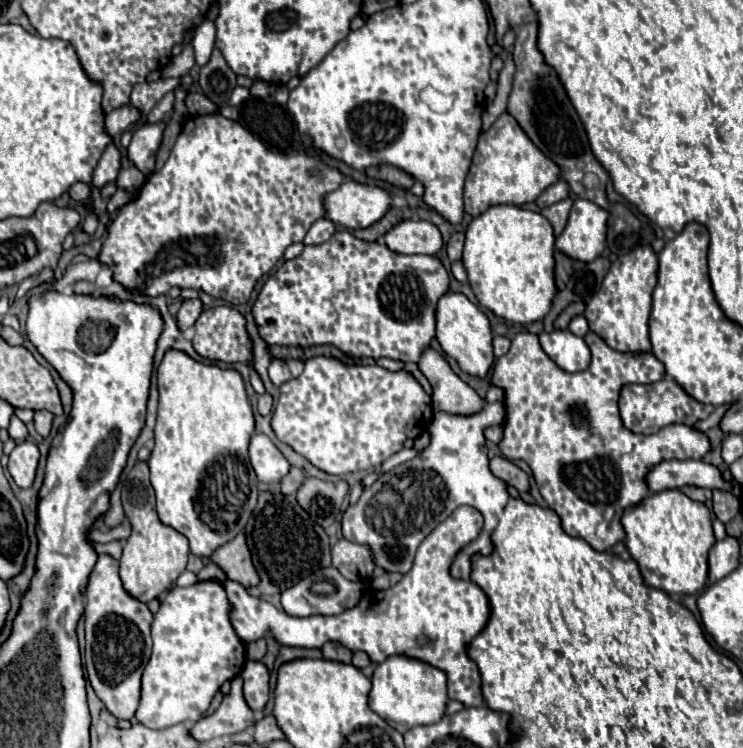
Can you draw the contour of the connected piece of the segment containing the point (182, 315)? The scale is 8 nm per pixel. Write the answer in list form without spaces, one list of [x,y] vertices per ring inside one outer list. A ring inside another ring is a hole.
[[[197,298],[197,300],[183,300],[179,312],[177,312],[177,324],[179,324],[179,330],[187,330],[189,326],[195,324],[195,320],[199,318],[201,312],[203,312],[203,302]]]

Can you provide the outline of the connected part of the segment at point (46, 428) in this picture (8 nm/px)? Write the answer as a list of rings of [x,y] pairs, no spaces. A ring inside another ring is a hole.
[[[39,410],[39,412],[35,412],[35,418],[33,418],[33,422],[35,422],[35,428],[37,428],[37,432],[45,438],[45,436],[49,436],[49,432],[51,432],[51,424],[53,424],[53,414],[51,412],[47,412],[47,410]]]

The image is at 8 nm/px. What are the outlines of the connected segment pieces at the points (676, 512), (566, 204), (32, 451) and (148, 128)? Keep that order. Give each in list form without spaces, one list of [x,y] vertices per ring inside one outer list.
[[[663,490],[647,496],[641,504],[623,512],[625,546],[639,564],[647,586],[667,594],[695,594],[707,584],[707,554],[715,544],[711,512],[705,504],[687,498],[679,490]]]
[[[565,198],[565,200],[561,200],[557,204],[551,204],[551,206],[547,206],[547,208],[541,210],[541,214],[551,222],[551,226],[555,230],[555,236],[559,236],[563,232],[565,224],[567,224],[567,218],[569,218],[571,206],[573,206],[573,200]]]
[[[25,440],[15,446],[15,450],[9,454],[9,472],[19,488],[31,488],[39,464],[39,448]]]
[[[159,122],[159,124],[143,124],[139,130],[133,132],[131,144],[127,148],[127,156],[145,176],[155,168],[155,154],[161,144],[163,130],[165,130],[165,122]]]

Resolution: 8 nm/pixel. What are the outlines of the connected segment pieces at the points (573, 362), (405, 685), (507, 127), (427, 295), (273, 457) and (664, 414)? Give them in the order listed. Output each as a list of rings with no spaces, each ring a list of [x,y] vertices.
[[[569,330],[543,332],[539,336],[545,354],[565,372],[583,372],[591,364],[591,352],[583,338]]]
[[[391,656],[375,668],[371,678],[373,688],[369,692],[369,708],[379,714],[397,732],[407,732],[413,726],[435,724],[443,718],[447,708],[447,676],[431,664],[407,658]]]
[[[501,114],[489,132],[479,136],[479,144],[473,156],[473,164],[465,182],[465,212],[469,216],[479,216],[487,208],[497,204],[527,204],[535,202],[537,196],[561,178],[559,166],[549,160],[521,130],[513,116]]]
[[[337,230],[319,246],[305,246],[303,254],[283,266],[265,282],[253,306],[259,334],[267,344],[335,344],[355,358],[393,358],[417,362],[435,336],[435,304],[449,290],[449,274],[439,258],[425,254],[395,254],[385,244],[369,244],[347,230]]]
[[[253,434],[249,444],[249,458],[253,470],[261,482],[281,482],[291,470],[285,456],[265,434]]]
[[[663,378],[659,382],[653,384],[629,384],[621,390],[619,396],[619,410],[621,410],[621,418],[623,424],[631,430],[631,432],[639,432],[639,434],[655,434],[659,432],[663,426],[667,424],[695,424],[699,420],[705,420],[715,406],[711,404],[701,404],[695,398],[691,398],[673,378]]]

